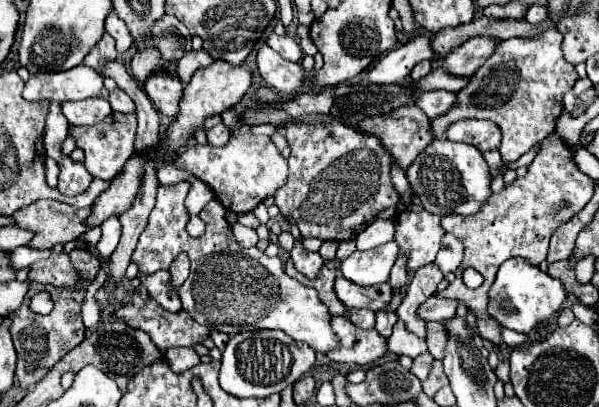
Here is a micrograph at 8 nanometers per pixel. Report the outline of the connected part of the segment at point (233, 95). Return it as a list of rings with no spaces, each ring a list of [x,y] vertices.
[[[215,60],[211,66],[197,70],[191,82],[185,86],[179,116],[173,120],[173,124],[165,132],[165,148],[167,150],[181,148],[187,142],[187,138],[191,138],[193,128],[197,128],[197,124],[203,126],[205,118],[215,116],[217,112],[223,112],[225,108],[233,108],[245,96],[251,82],[253,82],[253,70],[247,64],[235,66],[225,60]]]

